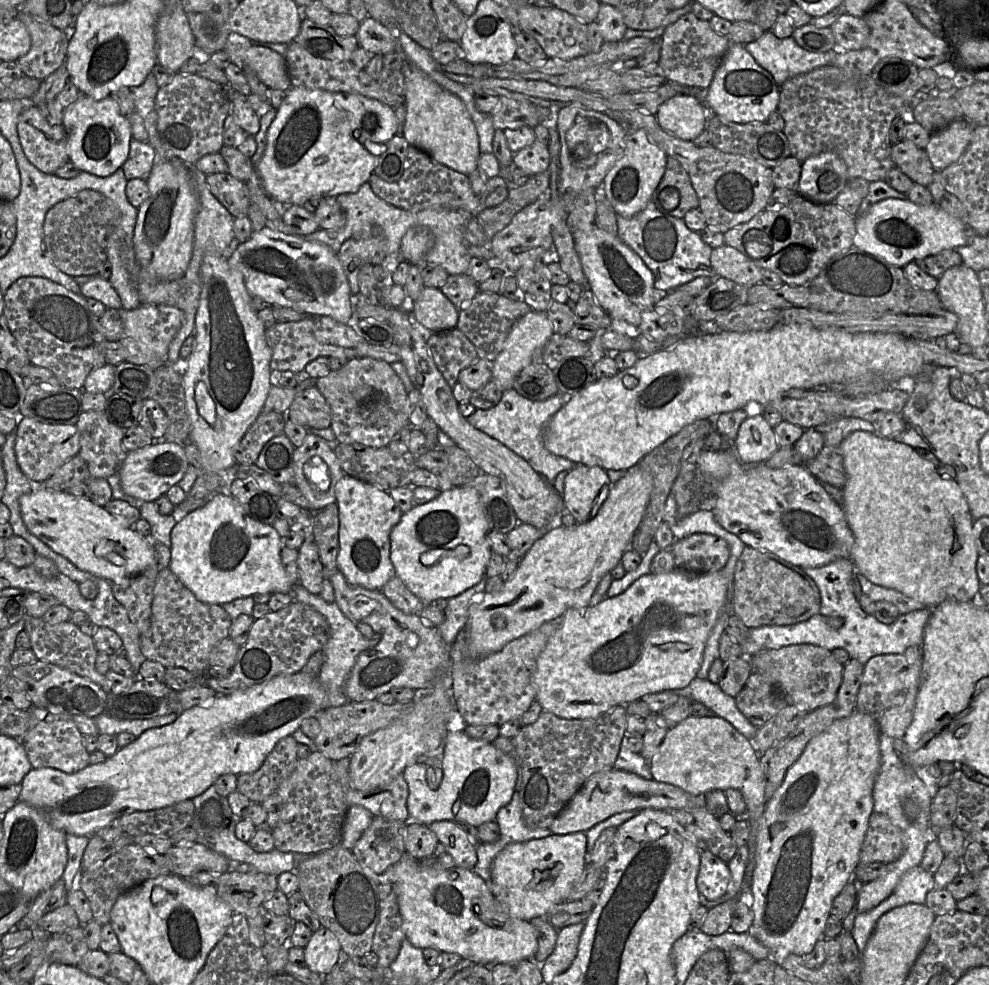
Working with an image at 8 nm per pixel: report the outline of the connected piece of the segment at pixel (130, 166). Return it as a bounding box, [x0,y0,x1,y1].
[121,138,160,182]

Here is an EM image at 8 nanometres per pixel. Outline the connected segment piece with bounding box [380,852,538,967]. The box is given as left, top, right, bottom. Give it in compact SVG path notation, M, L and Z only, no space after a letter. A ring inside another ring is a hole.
M405 852L380 880L389 882L396 893L405 936L413 946L456 953L461 959L489 967L534 959L538 949L534 926L510 917L493 896L489 883L473 870L435 869Z

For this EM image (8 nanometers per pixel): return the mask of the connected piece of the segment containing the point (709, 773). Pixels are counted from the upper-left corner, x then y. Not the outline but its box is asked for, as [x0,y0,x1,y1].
[649,659,863,890]

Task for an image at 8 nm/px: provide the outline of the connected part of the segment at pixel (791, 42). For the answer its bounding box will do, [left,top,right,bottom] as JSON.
[744,31,838,86]

